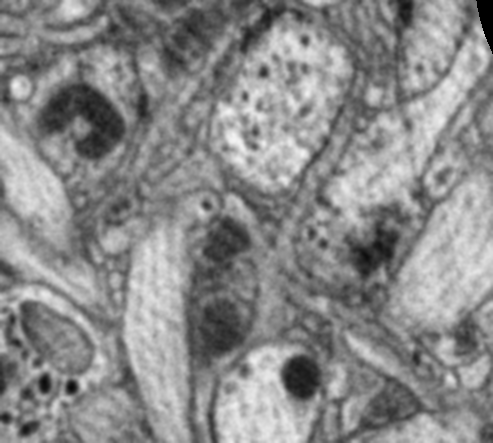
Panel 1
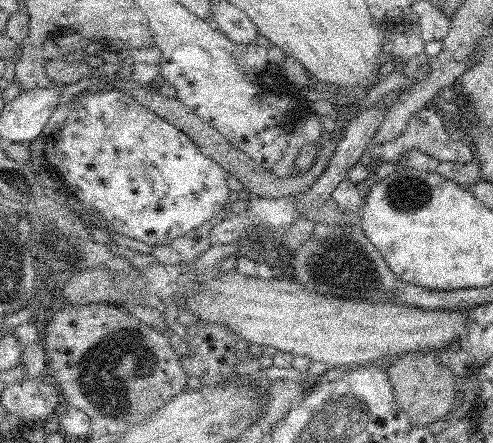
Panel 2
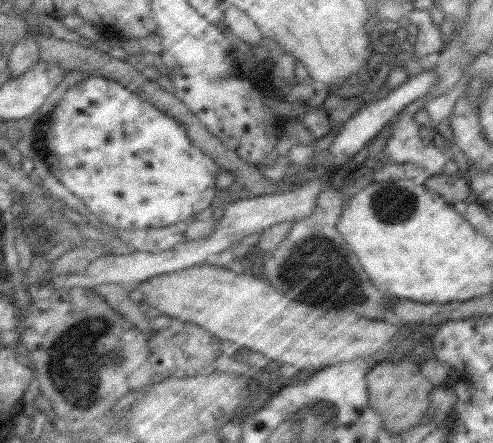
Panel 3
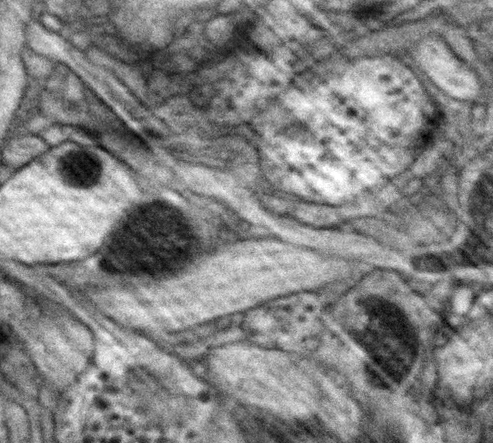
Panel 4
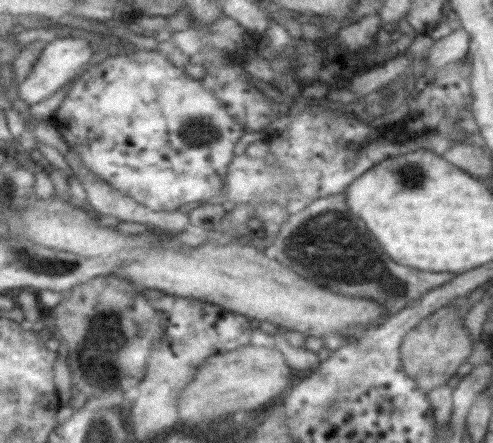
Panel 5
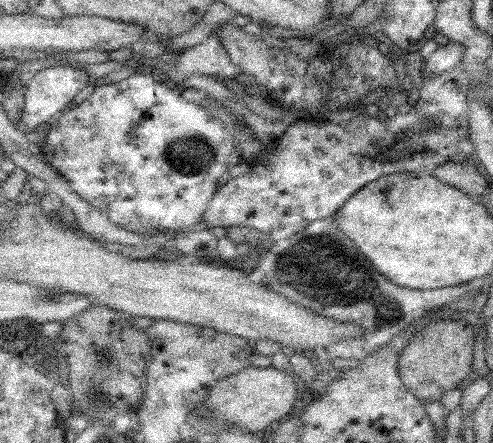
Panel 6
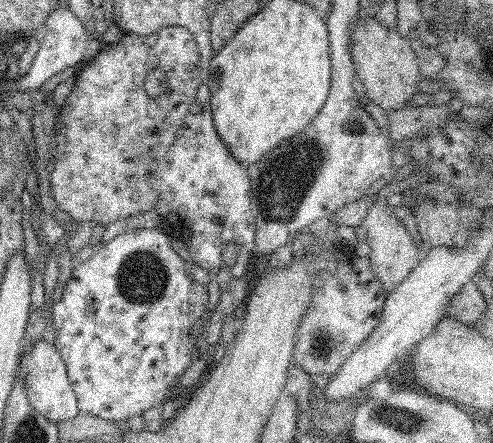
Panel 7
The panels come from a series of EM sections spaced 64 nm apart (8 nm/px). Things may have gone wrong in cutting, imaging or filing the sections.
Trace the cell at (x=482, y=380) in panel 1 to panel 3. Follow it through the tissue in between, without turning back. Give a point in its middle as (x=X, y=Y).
(x=428, y=39)

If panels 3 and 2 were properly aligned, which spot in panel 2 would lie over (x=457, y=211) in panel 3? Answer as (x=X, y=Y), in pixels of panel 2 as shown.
(x=471, y=195)

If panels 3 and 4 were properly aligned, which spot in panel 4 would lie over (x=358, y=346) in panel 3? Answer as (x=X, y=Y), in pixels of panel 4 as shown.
(x=106, y=311)

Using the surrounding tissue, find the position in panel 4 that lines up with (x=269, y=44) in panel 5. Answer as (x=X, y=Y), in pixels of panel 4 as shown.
(x=224, y=37)

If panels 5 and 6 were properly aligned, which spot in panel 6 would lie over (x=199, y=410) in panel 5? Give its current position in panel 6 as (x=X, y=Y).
(x=202, y=436)

